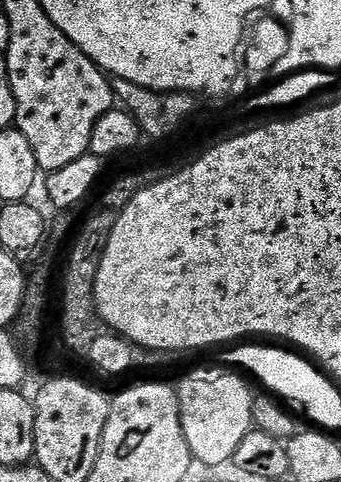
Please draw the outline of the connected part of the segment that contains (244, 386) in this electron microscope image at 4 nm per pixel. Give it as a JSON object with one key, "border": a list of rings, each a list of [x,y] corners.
{"border":[[[231,374],[235,375],[215,375],[212,379],[183,379],[177,383],[179,416],[185,441],[189,441],[192,459],[203,461],[207,465],[215,466],[234,460],[241,441],[245,441],[247,434],[253,430],[251,418],[255,395],[242,374]]]}

